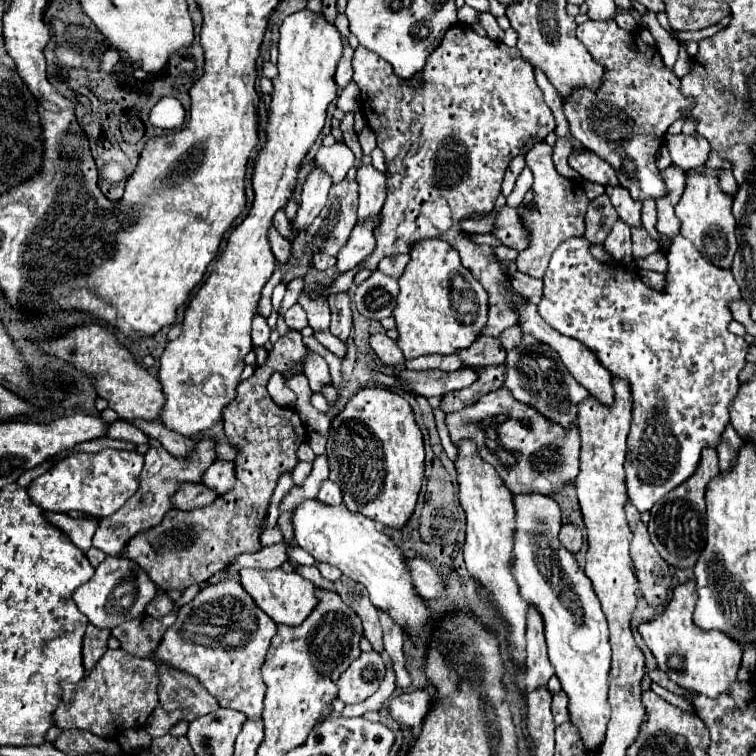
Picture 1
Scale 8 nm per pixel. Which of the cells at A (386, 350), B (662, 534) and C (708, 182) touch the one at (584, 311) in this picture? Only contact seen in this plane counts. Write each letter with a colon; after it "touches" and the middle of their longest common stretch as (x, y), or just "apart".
A: apart
B: touches (687, 478)
C: touches (701, 253)

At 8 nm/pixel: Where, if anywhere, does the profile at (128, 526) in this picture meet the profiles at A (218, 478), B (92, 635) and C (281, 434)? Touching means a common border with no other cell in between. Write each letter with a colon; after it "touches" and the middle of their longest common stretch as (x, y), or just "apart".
A: touches (205, 470)
B: apart
C: touches (144, 531)

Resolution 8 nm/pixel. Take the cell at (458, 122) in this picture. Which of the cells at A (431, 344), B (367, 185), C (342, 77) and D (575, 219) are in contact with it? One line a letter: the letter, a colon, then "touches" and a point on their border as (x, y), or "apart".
A: touches (465, 267)
B: touches (386, 191)
C: touches (351, 65)
D: touches (534, 145)

